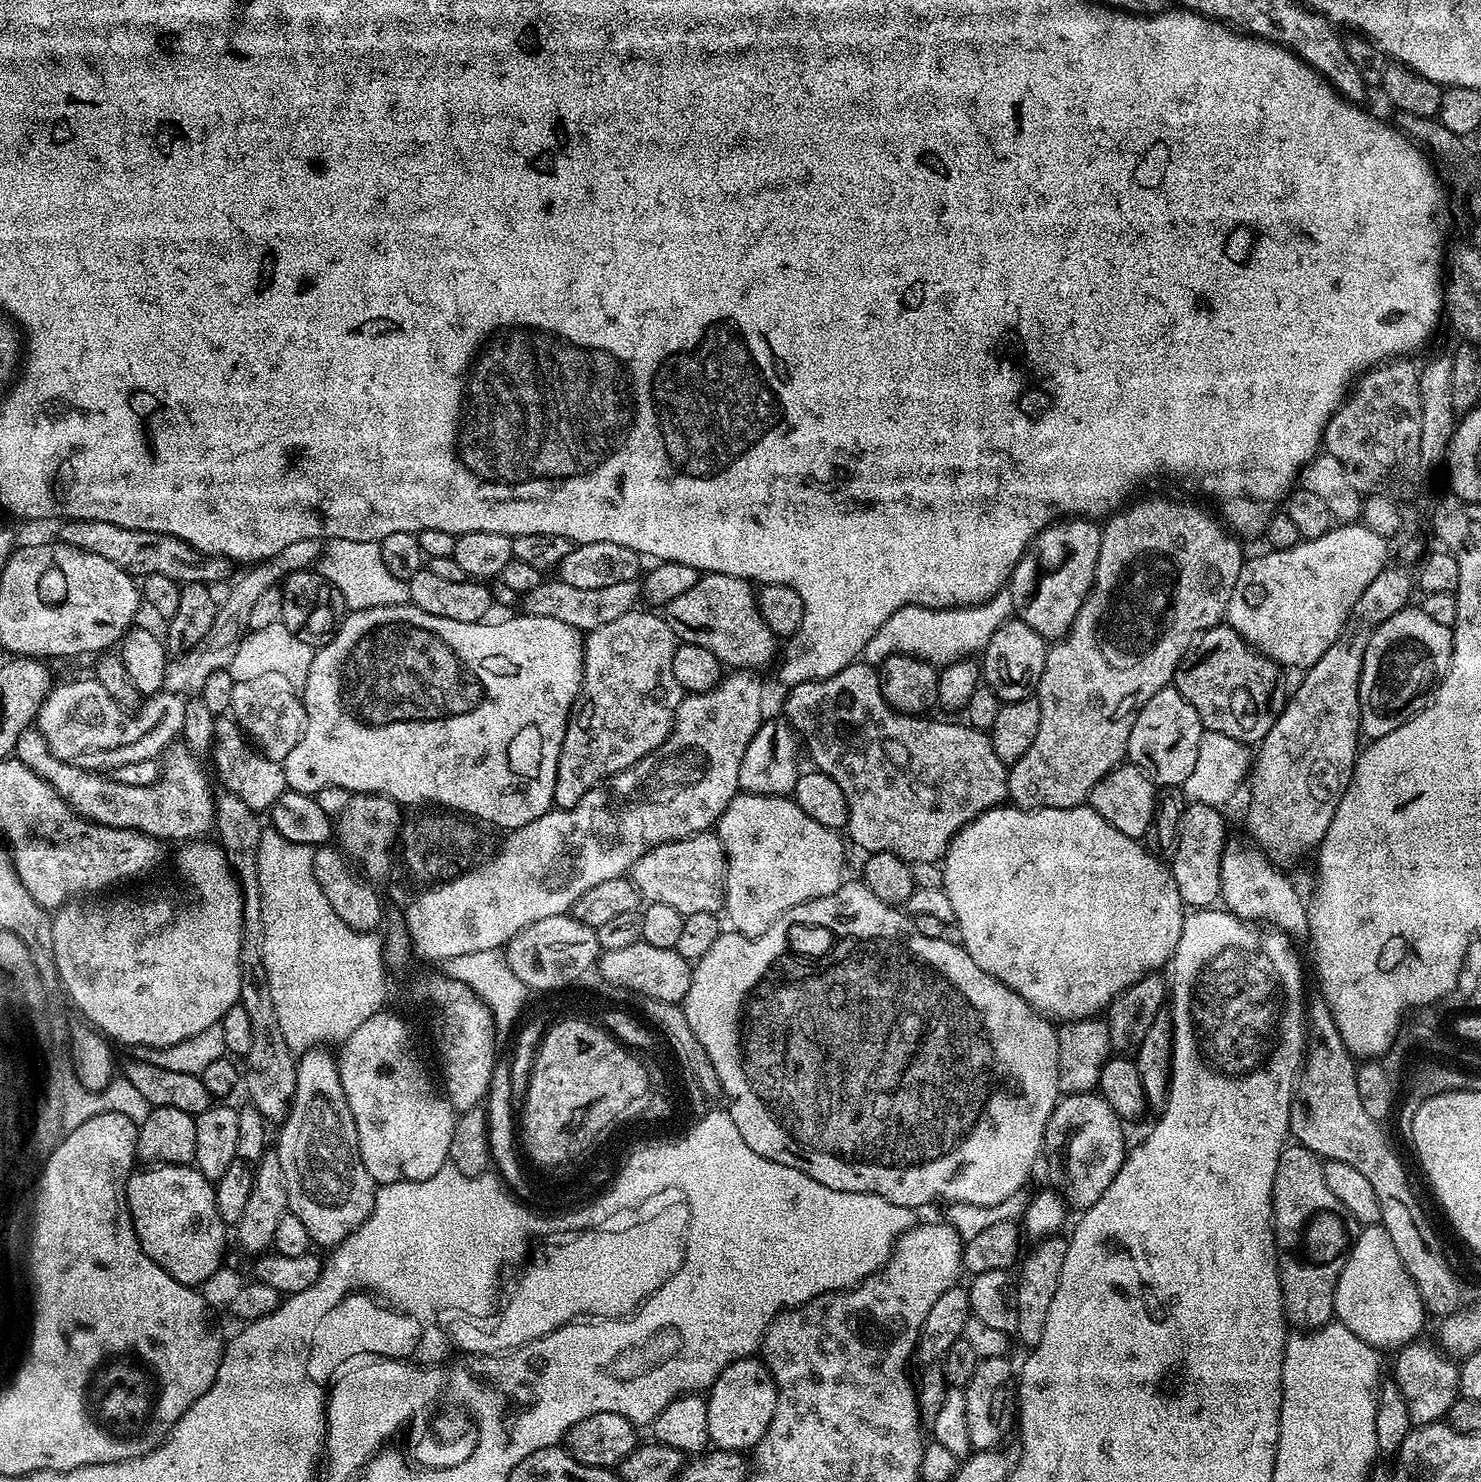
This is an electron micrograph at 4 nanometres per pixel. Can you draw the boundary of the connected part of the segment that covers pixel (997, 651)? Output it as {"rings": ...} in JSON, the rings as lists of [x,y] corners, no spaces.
{"rings":[[[1019,618],[1007,620],[990,638],[982,653],[982,680],[1006,704],[1029,699],[1035,693],[1046,666],[1049,645],[1034,629]]]}

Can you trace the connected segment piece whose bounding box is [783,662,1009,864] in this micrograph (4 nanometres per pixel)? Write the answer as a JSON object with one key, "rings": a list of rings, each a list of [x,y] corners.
{"rings":[[[855,662],[838,670],[825,680],[811,680],[805,684],[793,684],[787,689],[788,697],[784,700],[784,712],[789,725],[796,728],[804,735],[804,744],[808,747],[808,756],[813,760],[815,771],[825,772],[838,786],[842,786],[842,794],[846,794],[848,803],[848,822],[846,825],[847,839],[865,848],[865,853],[889,852],[898,858],[907,860],[912,864],[918,862],[930,862],[931,864],[943,861],[944,855],[948,853],[948,845],[952,840],[971,822],[978,818],[986,810],[999,808],[1009,799],[1008,795],[1008,768],[994,754],[992,737],[987,731],[979,728],[971,728],[966,722],[960,724],[947,724],[944,720],[928,720],[932,718],[921,718],[918,716],[905,716],[902,712],[895,712],[886,702],[880,685],[880,673],[873,665],[867,662]]]}

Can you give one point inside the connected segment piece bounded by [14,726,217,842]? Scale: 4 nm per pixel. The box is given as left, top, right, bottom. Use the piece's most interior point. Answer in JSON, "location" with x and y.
{"location":[180,806]}

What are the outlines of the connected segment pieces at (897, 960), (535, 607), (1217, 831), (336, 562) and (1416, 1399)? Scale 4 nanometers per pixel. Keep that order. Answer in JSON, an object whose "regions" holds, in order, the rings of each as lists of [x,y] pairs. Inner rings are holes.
{"regions":[[[[845,882],[841,884],[838,891],[826,898],[811,900],[802,906],[794,906],[794,910],[786,910],[786,914],[782,914],[782,918],[778,918],[778,922],[774,922],[774,926],[770,926],[770,930],[766,930],[766,934],[761,936],[753,938],[742,936],[735,930],[721,931],[718,942],[714,942],[714,946],[706,950],[701,960],[695,961],[690,990],[682,1001],[682,1007],[690,1022],[690,1030],[694,1030],[698,1042],[702,1042],[710,1062],[718,1070],[723,1095],[728,1099],[728,1115],[732,1117],[732,1124],[738,1126],[740,1140],[746,1142],[746,1146],[750,1146],[754,1154],[760,1154],[762,1158],[770,1158],[782,1166],[802,1170],[802,1174],[810,1174],[814,1182],[822,1182],[822,1186],[830,1186],[830,1190],[878,1194],[894,1202],[894,1206],[906,1206],[913,1210],[921,1210],[920,1208],[926,1207],[931,1200],[946,1200],[945,1202],[949,1205],[968,1203],[978,1207],[998,1206],[1000,1202],[1005,1202],[1006,1198],[1010,1198],[1011,1195],[1019,1193],[1024,1188],[1022,1186],[1027,1182],[1028,1175],[1031,1174],[1032,1167],[1036,1164],[1036,1159],[1039,1156],[1041,1159],[1045,1151],[1044,1135],[1048,1129],[1048,1119],[1052,1117],[1052,1112],[1056,1109],[1062,1096],[1058,1082],[1057,1029],[1053,1021],[1035,1012],[1028,1000],[1019,996],[1014,990],[1010,990],[1010,986],[986,974],[986,970],[982,970],[982,966],[978,966],[978,962],[970,958],[970,954],[964,947],[951,945],[938,938],[926,938],[926,934],[918,934],[915,923],[899,907],[882,902],[882,898],[878,898],[878,894],[874,894],[874,890],[870,890],[862,882],[856,882],[856,884]]],[[[544,578],[539,586],[522,597],[522,604],[527,615],[558,618],[558,622],[566,622],[566,626],[574,626],[582,634],[587,634],[598,630],[598,626],[606,626],[606,622],[614,622],[622,618],[622,614],[633,611],[637,607],[636,599],[639,601],[641,596],[642,588],[636,580],[602,586],[599,590],[582,590],[579,586],[566,586],[566,582],[559,578]]],[[[1188,804],[1180,817],[1180,830],[1176,837],[1176,848],[1170,854],[1170,867],[1174,882],[1178,882],[1182,902],[1192,910],[1211,909],[1220,898],[1222,854],[1230,839],[1222,813],[1220,808]]],[[[375,540],[370,542],[331,541],[318,561],[318,571],[340,593],[345,609],[354,612],[378,606],[398,606],[410,601],[408,581],[394,578],[394,574],[386,570],[386,562],[382,562],[382,550]]],[[[1413,1342],[1395,1353],[1396,1365],[1392,1372],[1398,1390],[1405,1399],[1406,1409],[1413,1425],[1435,1424],[1448,1415],[1450,1406],[1460,1396],[1460,1369],[1447,1355],[1441,1354],[1428,1344]]]]}

